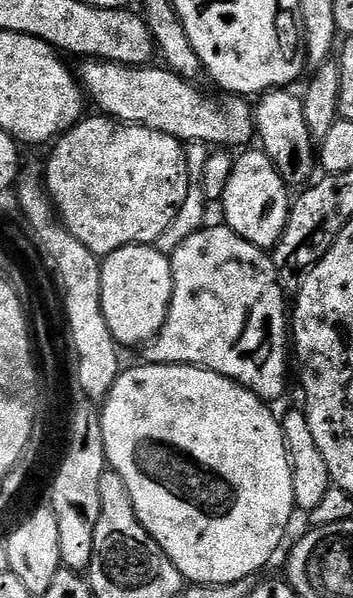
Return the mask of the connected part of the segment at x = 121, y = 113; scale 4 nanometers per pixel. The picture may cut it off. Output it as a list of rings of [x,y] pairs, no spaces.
[[[88,61],[83,65],[78,79],[87,98],[91,102],[93,99],[105,116],[119,122],[149,127],[185,144],[202,143],[216,149],[244,149],[251,139],[253,142],[257,138],[254,107],[247,98],[224,97],[219,103],[163,65],[127,67],[103,61]]]

